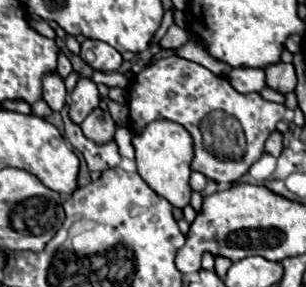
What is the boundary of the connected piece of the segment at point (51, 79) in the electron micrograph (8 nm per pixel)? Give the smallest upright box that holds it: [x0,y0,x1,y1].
[43,70,65,110]

